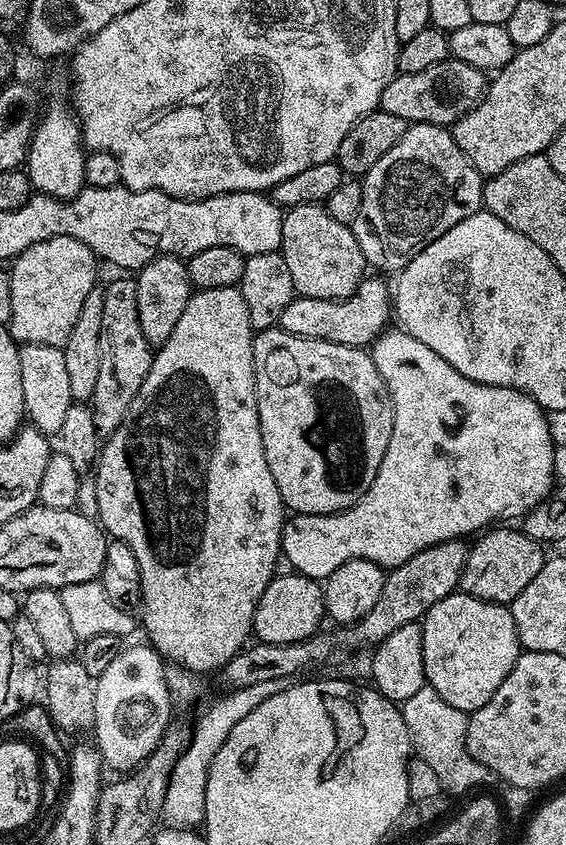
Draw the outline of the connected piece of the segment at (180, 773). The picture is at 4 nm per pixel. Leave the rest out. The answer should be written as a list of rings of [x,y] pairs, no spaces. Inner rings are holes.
[[[285,681],[257,682],[254,686],[245,688],[232,688],[225,696],[220,696],[200,717],[194,721],[192,736],[189,739],[186,750],[178,758],[173,773],[170,774],[169,788],[166,790],[166,800],[162,820],[170,828],[199,829],[204,823],[204,811],[206,810],[206,782],[208,781],[208,767],[210,762],[222,750],[222,742],[230,738],[234,726],[250,714],[250,710],[258,710],[261,702],[266,702],[270,694],[278,694],[286,687]]]

